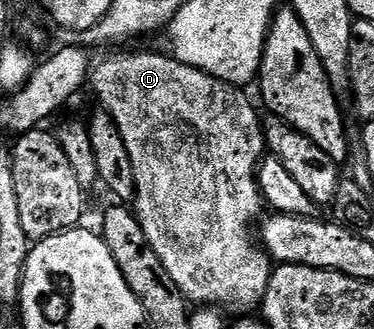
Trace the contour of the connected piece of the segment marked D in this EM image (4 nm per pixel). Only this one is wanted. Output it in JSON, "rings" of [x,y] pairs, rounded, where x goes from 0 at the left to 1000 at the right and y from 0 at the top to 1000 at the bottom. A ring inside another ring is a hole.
{"rings":[[[324,161],[316,173],[291,173],[283,185],[265,188],[262,198],[257,188],[243,210],[243,271],[246,258],[251,277],[259,280],[262,301],[270,304],[267,316],[289,334],[305,374],[316,380],[318,407],[340,447],[340,468],[348,471],[366,571],[361,644],[382,690],[382,714],[393,714],[393,739],[404,739],[404,751],[414,751],[414,775],[425,775],[425,787],[436,787],[436,812],[447,812],[447,836],[457,836],[457,848],[468,848],[495,912],[527,933],[626,927],[634,939],[655,939],[644,945],[684,942],[709,909],[714,860],[735,815],[719,772],[682,729],[682,687],[701,657],[698,635],[703,638],[703,602],[687,553],[687,517],[695,514],[701,486],[714,465],[703,368],[687,359],[684,325],[644,286],[652,280],[636,261],[610,258],[604,246],[588,246],[521,204],[492,198],[487,185],[471,185],[460,167],[441,164],[439,173],[430,161]]]}

